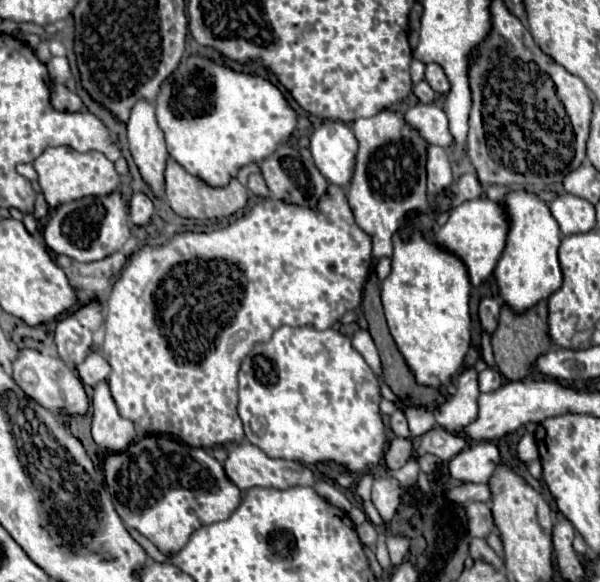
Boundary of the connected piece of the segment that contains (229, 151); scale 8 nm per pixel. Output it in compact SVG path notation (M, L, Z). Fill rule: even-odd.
M206 58L182 60L178 70L164 80L156 98L156 118L166 136L168 154L190 174L200 176L212 186L226 184L244 164L260 164L260 160L270 156L282 142L286 142L296 128L296 112L274 84L262 76L240 74L224 66L216 66Z

